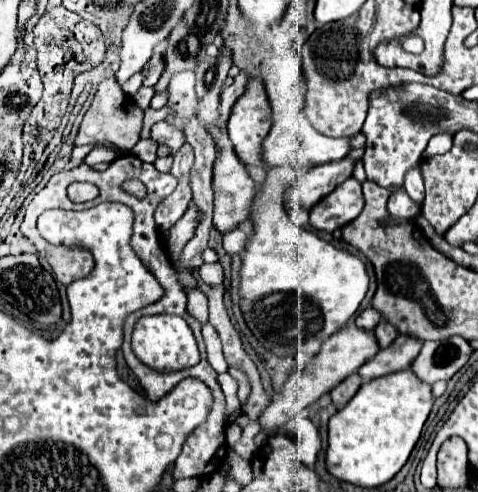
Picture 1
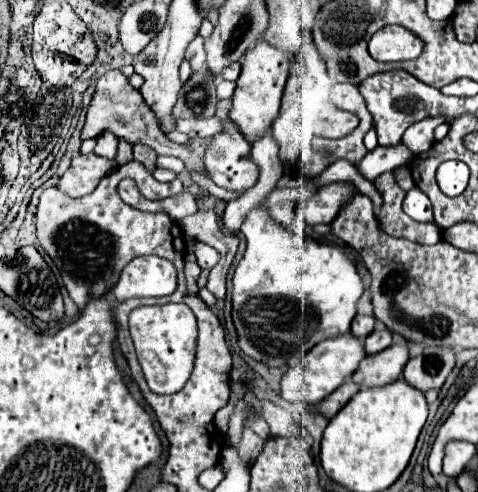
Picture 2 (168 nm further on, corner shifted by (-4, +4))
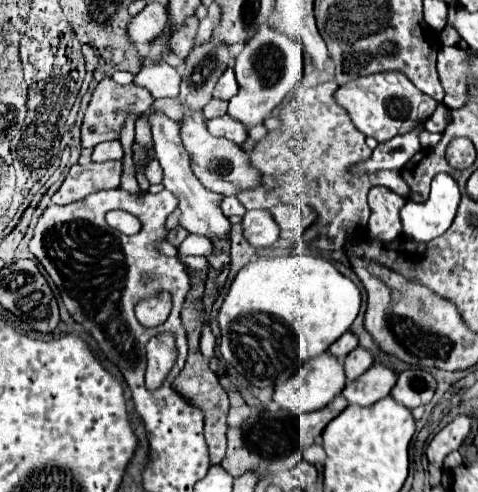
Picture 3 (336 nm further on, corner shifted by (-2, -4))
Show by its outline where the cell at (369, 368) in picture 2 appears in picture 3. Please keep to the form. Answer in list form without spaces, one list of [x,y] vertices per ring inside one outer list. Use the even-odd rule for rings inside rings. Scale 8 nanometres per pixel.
[[[374,364],[364,376],[352,380],[342,390],[342,396],[348,400],[348,404],[358,406],[370,406],[390,394],[390,390],[396,384],[396,374],[390,368],[384,368],[382,364]]]

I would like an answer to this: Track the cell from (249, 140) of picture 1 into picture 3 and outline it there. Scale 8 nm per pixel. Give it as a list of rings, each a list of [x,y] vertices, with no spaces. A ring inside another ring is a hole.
[[[262,24],[260,30],[246,42],[244,50],[236,56],[234,72],[238,80],[238,94],[228,102],[228,114],[248,128],[262,124],[302,78],[304,48],[298,40],[284,36],[268,24]]]

